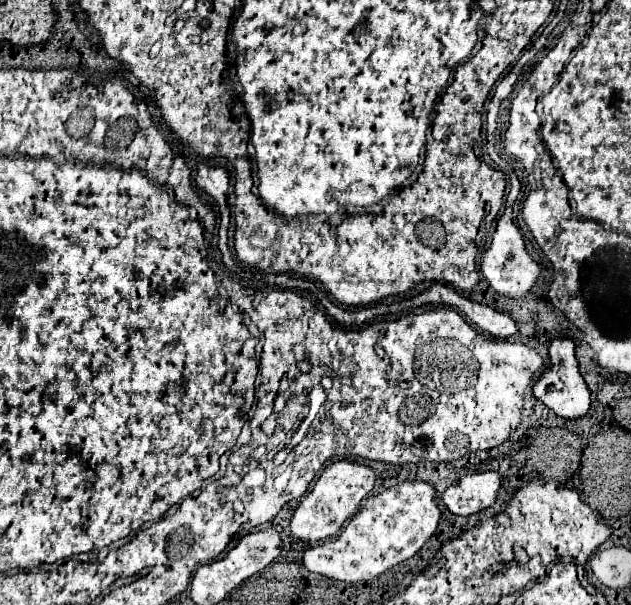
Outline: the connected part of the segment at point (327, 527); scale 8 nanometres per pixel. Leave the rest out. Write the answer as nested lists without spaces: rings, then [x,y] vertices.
[[[336,461],[330,463],[322,475],[318,477],[314,489],[300,501],[298,509],[294,511],[290,531],[294,537],[302,541],[322,541],[340,531],[348,515],[354,515],[362,503],[362,499],[372,491],[374,487],[374,471],[366,465],[350,463],[350,461]]]

